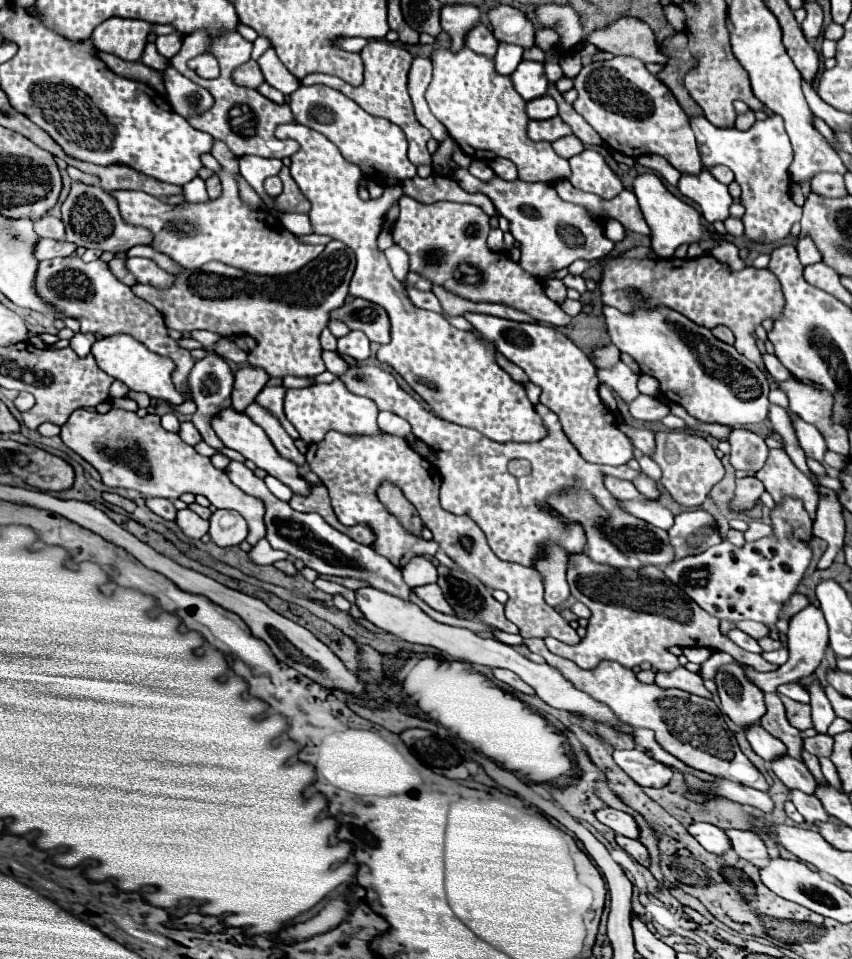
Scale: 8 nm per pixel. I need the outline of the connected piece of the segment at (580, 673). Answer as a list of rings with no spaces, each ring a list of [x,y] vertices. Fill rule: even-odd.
[[[528,638],[524,640],[524,644],[530,652],[540,654],[550,666],[562,670],[562,674],[578,690],[584,690],[592,698],[598,698],[600,702],[608,704],[622,722],[654,730],[656,742],[664,750],[668,750],[672,756],[686,762],[688,766],[714,774],[718,778],[726,778],[726,780],[762,790],[762,792],[770,788],[764,776],[758,772],[758,768],[742,754],[734,734],[724,722],[724,714],[718,710],[718,706],[710,698],[702,698],[702,696],[696,696],[696,694],[690,694],[678,688],[660,688],[656,684],[642,684],[636,678],[634,670],[618,662],[612,662],[612,660],[604,660],[592,670],[578,668],[574,662],[552,654],[546,648],[542,638]]]

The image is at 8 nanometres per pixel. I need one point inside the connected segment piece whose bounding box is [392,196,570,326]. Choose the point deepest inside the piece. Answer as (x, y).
(446, 241)

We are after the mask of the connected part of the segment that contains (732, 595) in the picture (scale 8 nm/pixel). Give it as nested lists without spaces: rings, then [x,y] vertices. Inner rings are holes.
[[[786,498],[776,506],[776,510],[772,510],[772,528],[774,536],[744,544],[744,548],[722,540],[718,546],[710,546],[710,550],[698,556],[672,562],[664,572],[674,584],[680,584],[680,588],[702,610],[720,620],[756,620],[766,626],[774,626],[778,612],[782,610],[782,602],[794,594],[810,564],[812,520],[800,500]]]

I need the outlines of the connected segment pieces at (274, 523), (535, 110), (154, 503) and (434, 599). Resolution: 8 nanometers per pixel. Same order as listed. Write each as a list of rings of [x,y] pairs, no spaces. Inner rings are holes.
[[[230,462],[226,468],[228,478],[246,494],[262,498],[266,504],[266,540],[272,544],[272,548],[286,550],[290,556],[304,562],[304,566],[314,568],[318,574],[332,574],[332,576],[350,576],[358,580],[366,580],[372,588],[384,590],[388,594],[394,594],[398,598],[408,600],[410,588],[402,580],[402,572],[384,556],[374,552],[370,546],[358,544],[346,534],[340,534],[330,524],[326,524],[318,514],[302,514],[290,508],[288,502],[278,500],[264,484],[264,480],[256,478],[252,470],[248,470],[242,462]]]
[[[542,96],[542,98],[536,98],[526,104],[526,114],[530,120],[548,120],[558,114],[558,106],[556,106],[554,98]]]
[[[146,498],[146,506],[162,516],[164,520],[176,520],[176,508],[172,504],[172,500],[166,500],[166,498]]]
[[[438,584],[418,586],[418,588],[414,588],[414,592],[416,592],[430,608],[434,608],[434,610],[438,610],[438,612],[442,612],[442,614],[452,614],[452,616],[454,616],[454,610],[452,610],[452,606],[446,602],[446,598],[444,598],[444,594],[442,594],[442,590],[440,590]]]

